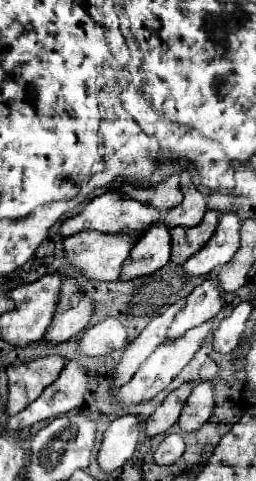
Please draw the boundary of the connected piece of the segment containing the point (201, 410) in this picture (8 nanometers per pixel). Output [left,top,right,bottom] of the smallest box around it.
[178,381,214,433]

